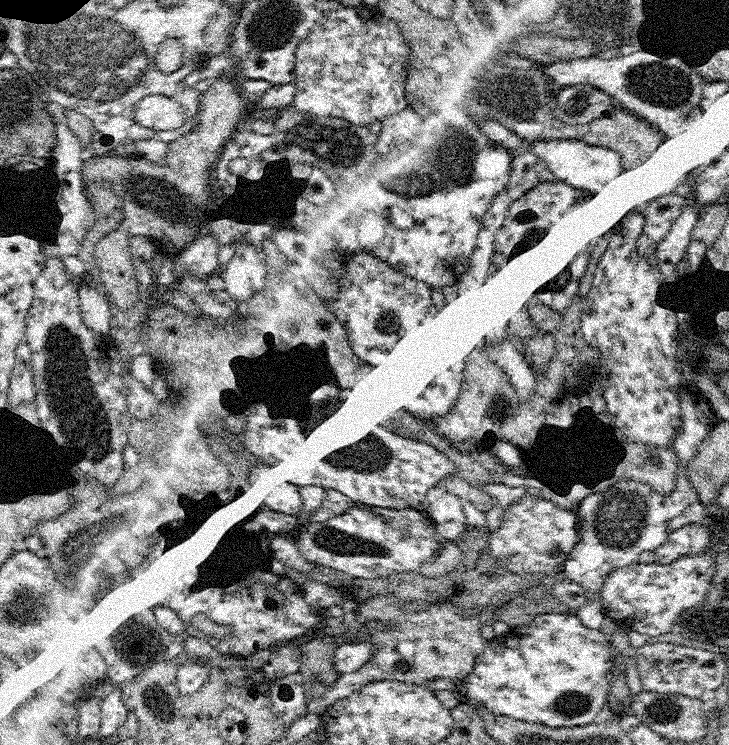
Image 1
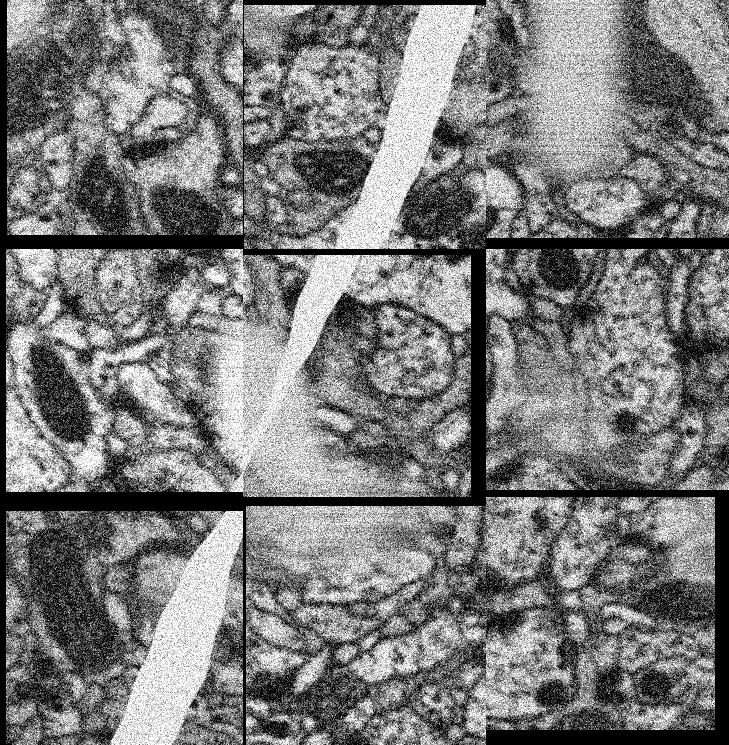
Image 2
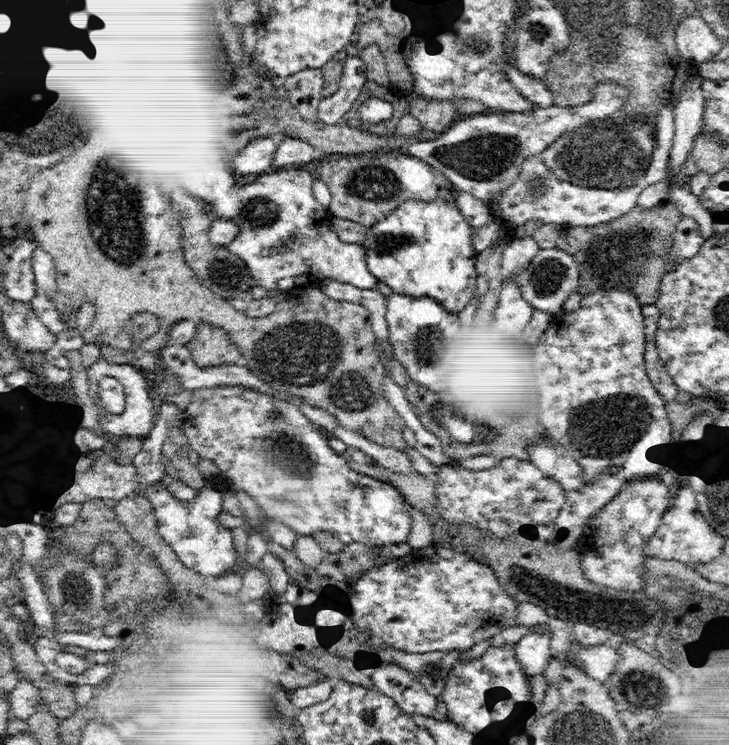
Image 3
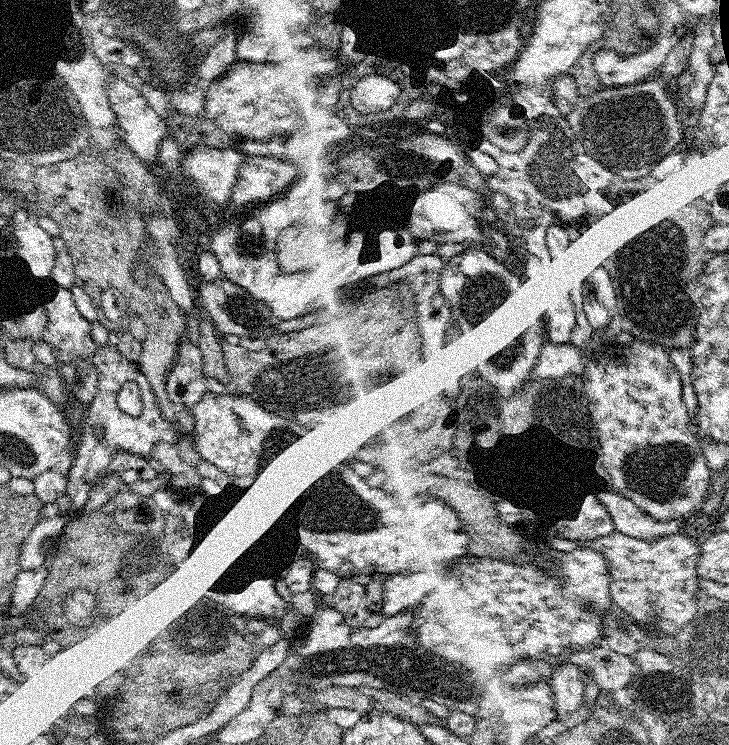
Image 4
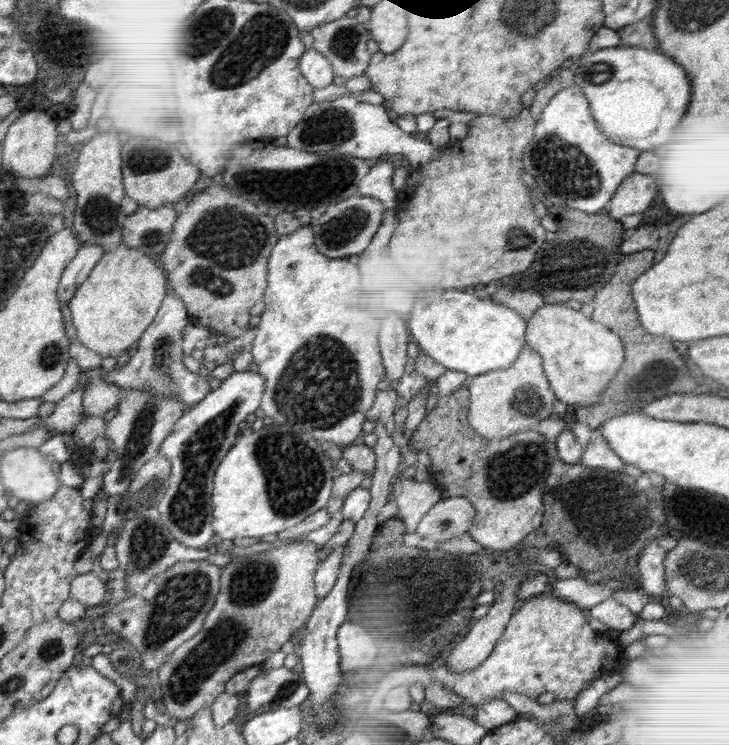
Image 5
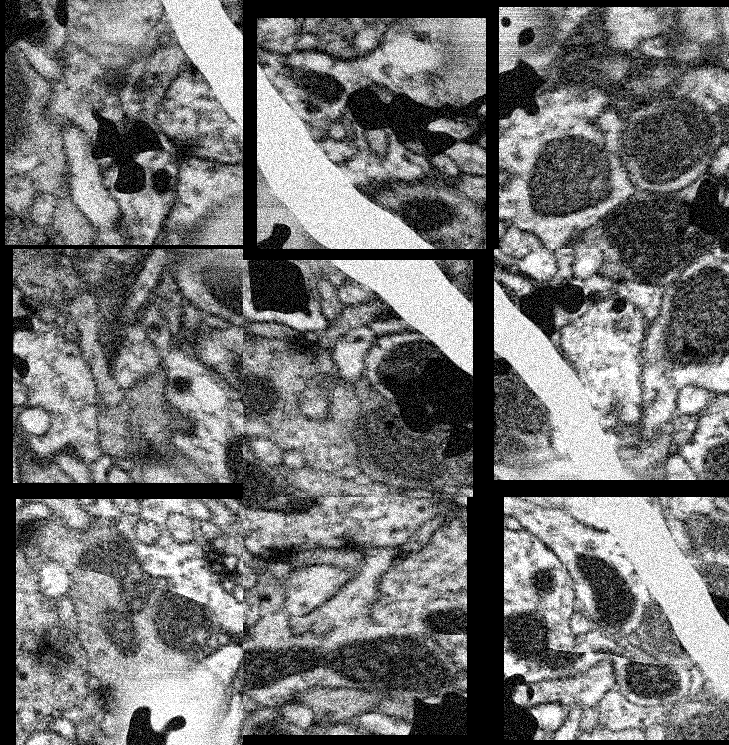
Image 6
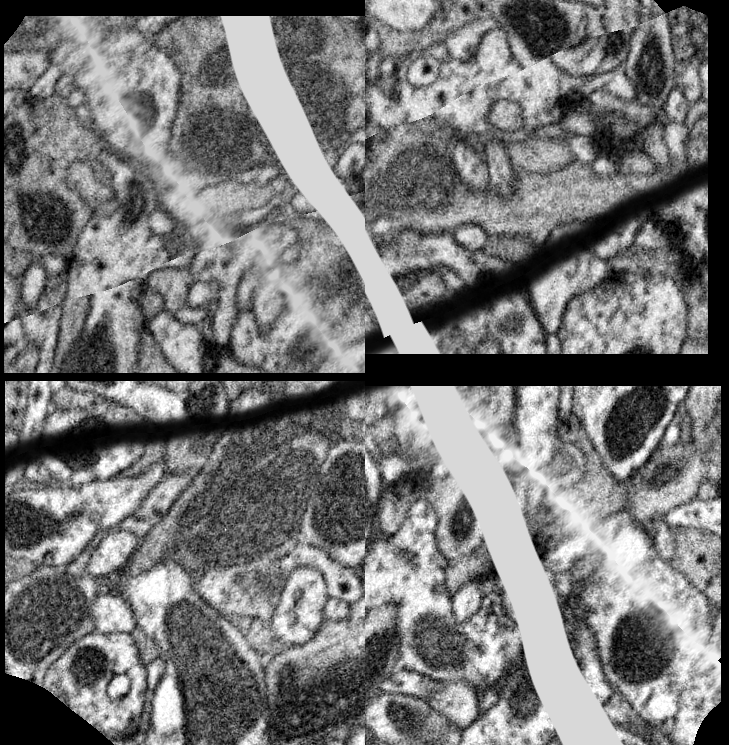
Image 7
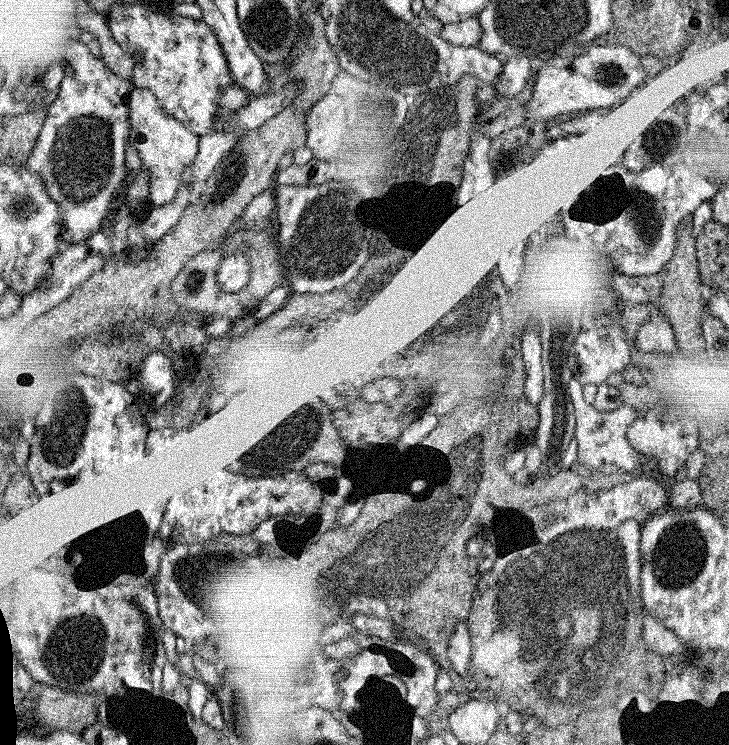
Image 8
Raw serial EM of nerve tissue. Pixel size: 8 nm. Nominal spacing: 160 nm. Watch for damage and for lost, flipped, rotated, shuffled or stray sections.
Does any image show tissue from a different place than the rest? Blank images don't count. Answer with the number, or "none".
5

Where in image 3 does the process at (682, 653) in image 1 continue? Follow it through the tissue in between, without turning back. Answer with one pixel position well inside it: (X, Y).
(598, 662)

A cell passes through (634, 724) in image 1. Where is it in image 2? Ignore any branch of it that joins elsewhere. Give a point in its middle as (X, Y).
(645, 724)

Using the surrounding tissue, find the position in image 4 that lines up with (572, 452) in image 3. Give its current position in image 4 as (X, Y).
(617, 487)

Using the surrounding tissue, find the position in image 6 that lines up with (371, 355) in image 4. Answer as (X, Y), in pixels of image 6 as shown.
(301, 396)

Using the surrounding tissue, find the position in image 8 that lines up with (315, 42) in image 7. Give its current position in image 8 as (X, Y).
(559, 673)

